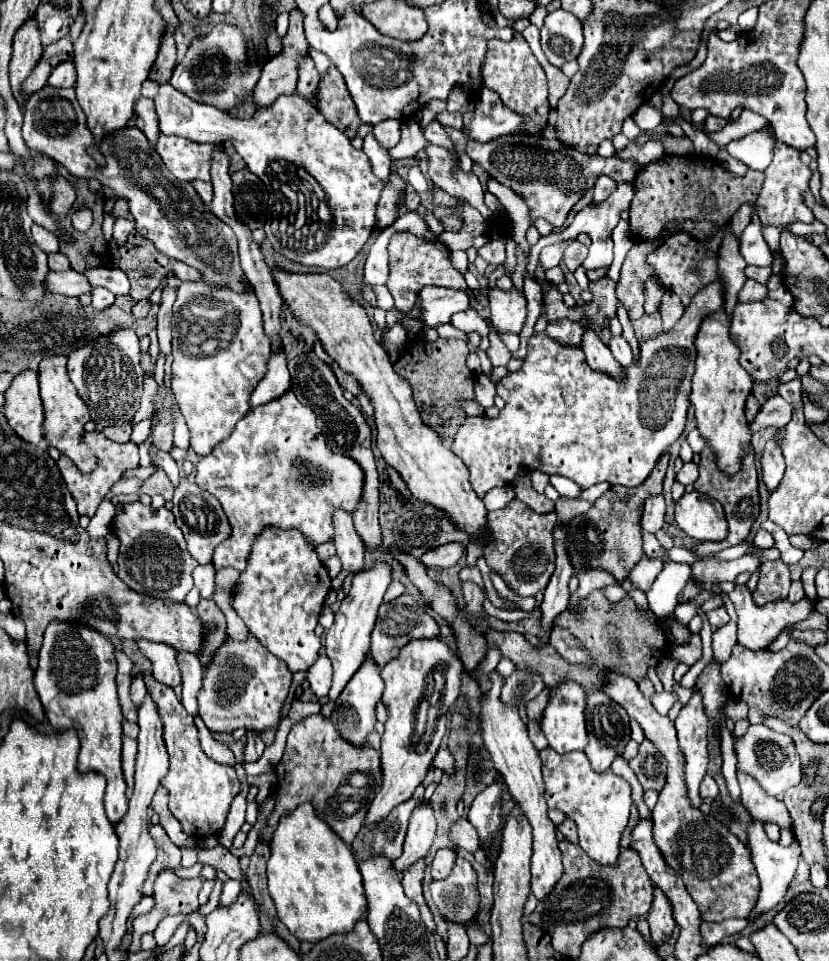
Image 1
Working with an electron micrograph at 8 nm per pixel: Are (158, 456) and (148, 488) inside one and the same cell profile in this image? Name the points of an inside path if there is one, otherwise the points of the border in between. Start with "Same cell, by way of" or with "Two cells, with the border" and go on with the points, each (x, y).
Two cells, with the border (157, 468), (161, 468), (165, 471), (175, 489)

